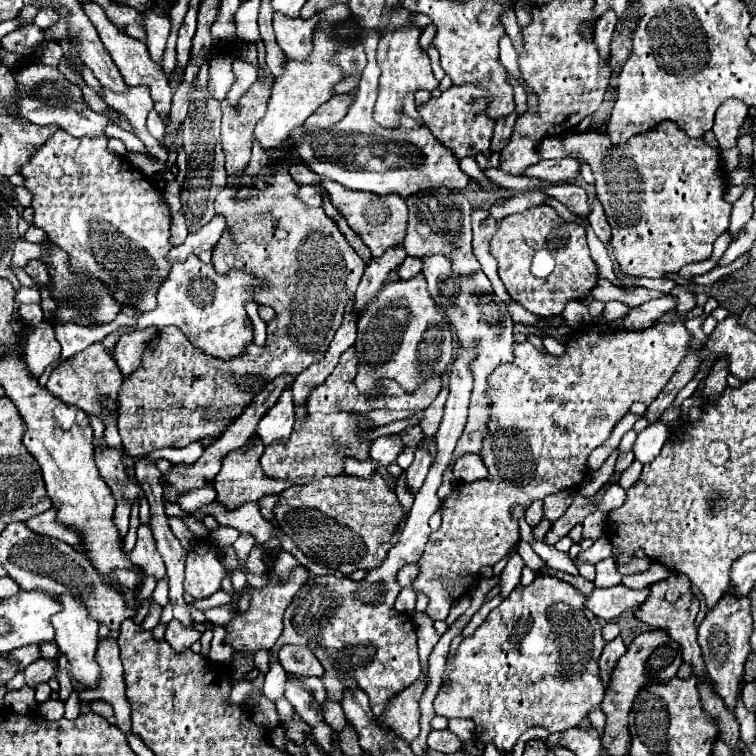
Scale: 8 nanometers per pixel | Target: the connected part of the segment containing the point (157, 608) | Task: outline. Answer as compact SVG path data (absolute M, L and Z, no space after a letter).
M149 599L149 601L151 601L151 607L149 607L149 613L147 613L145 621L143 621L143 629L153 629L161 619L161 609L163 607L159 603L155 603L155 599Z

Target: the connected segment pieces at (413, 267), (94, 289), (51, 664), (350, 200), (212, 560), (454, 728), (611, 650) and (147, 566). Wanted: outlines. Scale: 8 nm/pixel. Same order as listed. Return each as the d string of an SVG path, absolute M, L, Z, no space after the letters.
M407 257L399 269L399 277L401 279L409 279L409 277L415 277L417 273L423 271L423 263L419 257Z
M53 247L53 251L45 259L45 263L49 267L49 275L51 275L51 281L53 281L53 299L59 305L57 313L55 313L59 323L69 321L69 319L77 319L81 323L91 321L93 325L95 323L109 323L121 311L121 305L111 297L109 289L99 279L91 279L85 273L69 271L67 253L61 251L59 247Z
M37 659L33 661L27 669L25 669L25 683L29 687L35 687L43 681L49 681L55 673L55 665L57 665L57 659Z
M323 179L323 187L331 195L333 205L341 211L341 215L347 219L349 227L363 239L363 243L371 249L373 255L383 255L389 247L395 247L405 239L405 227L407 227L407 205L401 195L373 195L365 191L351 191L343 185Z
M197 541L187 553L185 563L185 591L203 599L221 589L221 581L229 575L225 565L219 561L219 553L211 541Z
M449 719L449 731L455 733L461 741L469 741L473 737L475 723L471 719Z
M615 637L613 641L609 641L609 643L605 645L605 649L603 649L601 657L599 657L599 673L601 673L601 679L603 679L605 685L607 685L607 681L609 681L611 669L615 667L615 663L619 661L619 657L621 657L625 651L627 651L627 647L625 647L625 643L623 643L621 637Z
M139 527L139 531L137 531L137 543L135 543L133 551L129 553L129 559L135 565L139 565L145 571L145 575L153 575L155 579L167 576L163 559L161 555L157 555L151 529Z

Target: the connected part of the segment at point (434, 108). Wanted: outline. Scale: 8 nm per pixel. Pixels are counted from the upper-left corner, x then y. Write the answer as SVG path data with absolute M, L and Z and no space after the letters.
M469 83L465 85L453 85L441 97L429 99L425 105L417 107L421 113L425 125L431 129L431 133L445 145L449 147L457 159L471 155L475 157L477 153L491 155L489 151L489 141L493 135L493 121L485 115L485 105L489 101L489 93L481 91Z

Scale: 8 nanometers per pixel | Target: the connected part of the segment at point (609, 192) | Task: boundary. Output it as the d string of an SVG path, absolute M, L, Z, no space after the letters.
M663 121L659 123L651 133L645 133L645 135L633 136L633 139L629 139L627 143L621 143L621 145L611 145L607 135L601 133L601 131L585 131L585 133L577 133L577 131L563 131L561 135L553 135L549 139L541 139L541 145L537 145L537 155L541 155L541 159L561 159L561 157L569 157L571 153L577 153L581 157L585 157L593 169L593 175L595 175L595 183L597 183L597 199L599 203L603 205L605 209L605 215L607 215L607 221L611 225L611 247L613 247L613 255L615 255L615 261L621 269L621 273L625 275L631 275L631 277L663 277L665 273L669 275L675 275L683 265L687 263L697 263L697 261L705 261L711 257L711 251L713 251L713 241L727 231L729 227L729 215L731 215L731 205L723 199L723 193L727 189L727 179L723 177L723 167L721 167L721 161L719 161L719 153L713 151L709 145L703 143L703 139L691 139L687 137L683 131L679 131L679 127L673 123L673 121Z

